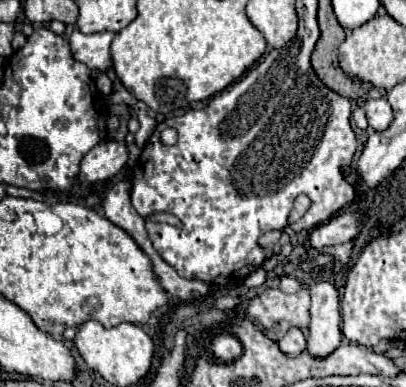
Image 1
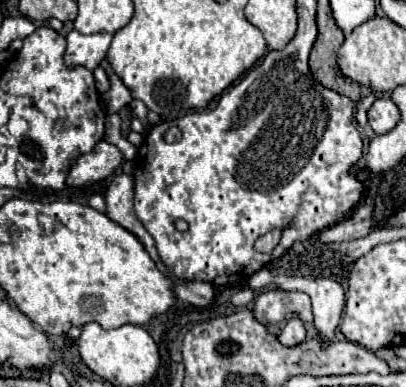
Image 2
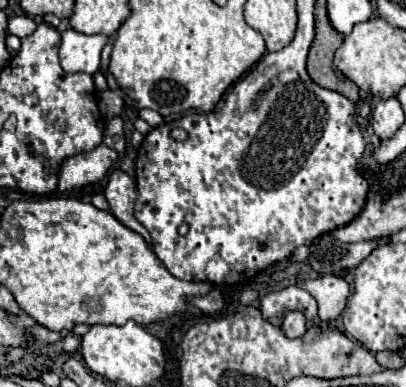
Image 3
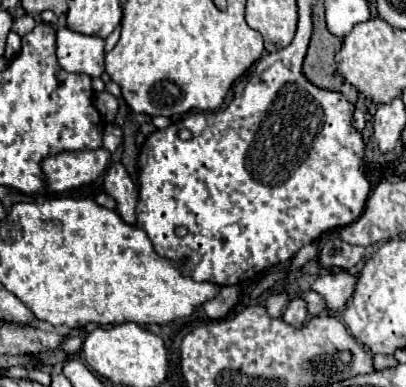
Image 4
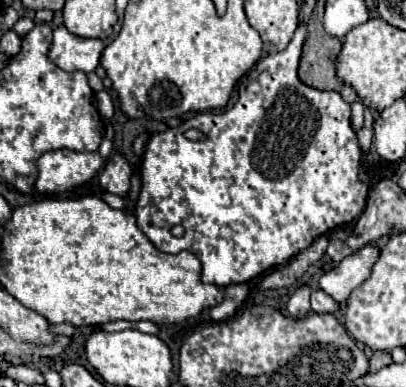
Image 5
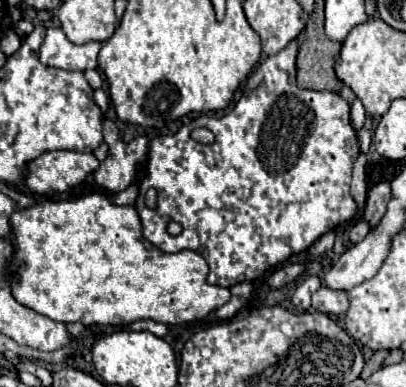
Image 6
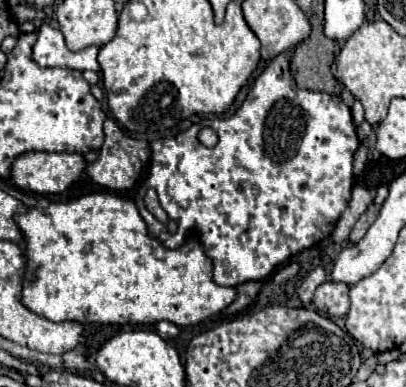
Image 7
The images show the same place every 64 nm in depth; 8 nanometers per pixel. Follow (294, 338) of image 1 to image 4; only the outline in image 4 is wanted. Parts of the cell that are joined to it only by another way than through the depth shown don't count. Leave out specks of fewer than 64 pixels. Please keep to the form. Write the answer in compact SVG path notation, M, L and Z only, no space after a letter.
M292 300L290 306L286 308L282 320L286 324L292 324L294 328L302 328L306 320L306 302L304 300Z

